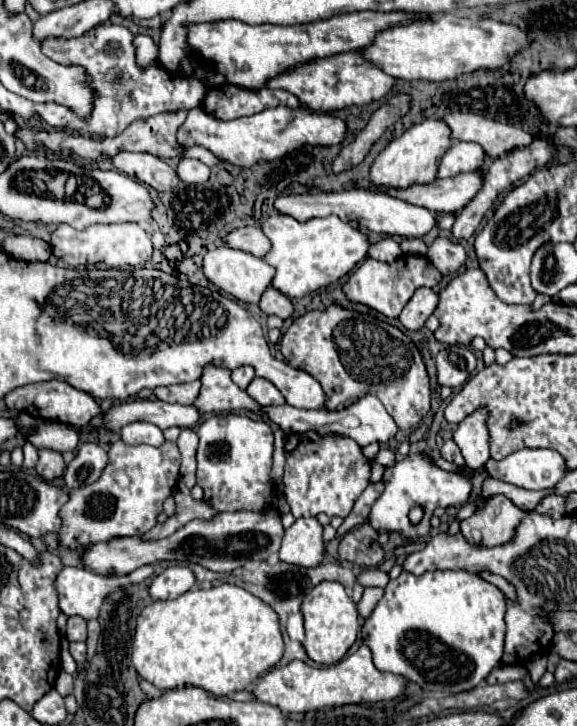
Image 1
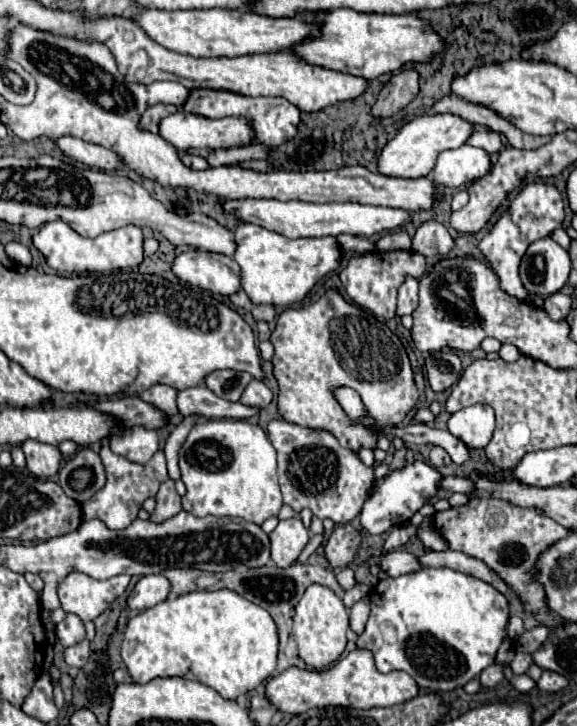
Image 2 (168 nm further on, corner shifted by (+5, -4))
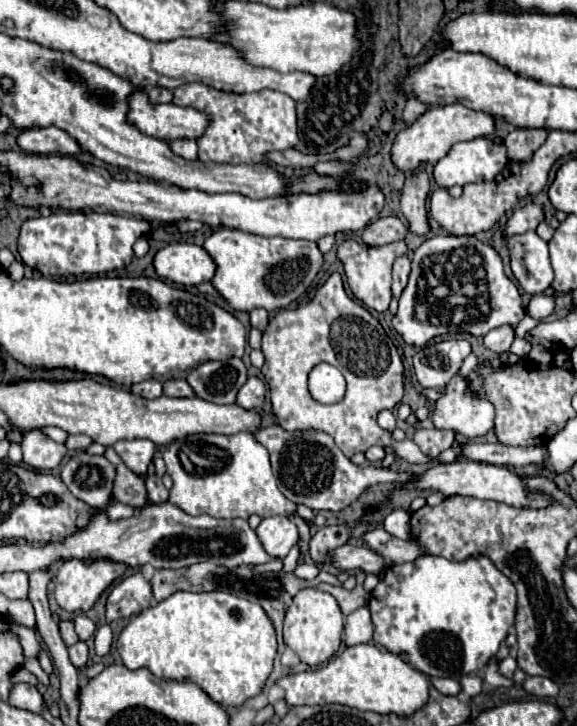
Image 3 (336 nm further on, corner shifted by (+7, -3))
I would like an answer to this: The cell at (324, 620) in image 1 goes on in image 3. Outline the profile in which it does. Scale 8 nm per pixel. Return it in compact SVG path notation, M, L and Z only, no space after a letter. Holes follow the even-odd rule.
M304 588L294 596L292 606L286 610L284 618L284 642L292 648L302 662L308 666L320 666L328 662L340 648L344 632L344 614L336 604L334 596L318 588Z

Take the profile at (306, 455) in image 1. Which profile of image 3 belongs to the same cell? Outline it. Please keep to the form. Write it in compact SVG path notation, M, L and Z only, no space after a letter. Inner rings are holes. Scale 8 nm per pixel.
M268 426L256 432L256 440L270 452L270 462L274 476L278 480L280 492L296 502L304 504L316 512L330 510L340 512L354 504L364 490L380 482L408 482L408 478L416 478L414 472L394 472L380 466L356 466L344 452L334 444L332 436L320 430L296 430L288 432L282 426Z

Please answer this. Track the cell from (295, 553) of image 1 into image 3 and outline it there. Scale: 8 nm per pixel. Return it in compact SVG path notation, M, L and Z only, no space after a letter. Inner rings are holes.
M288 516L264 518L256 528L256 534L262 540L264 550L274 558L284 558L298 542L298 528L288 520Z

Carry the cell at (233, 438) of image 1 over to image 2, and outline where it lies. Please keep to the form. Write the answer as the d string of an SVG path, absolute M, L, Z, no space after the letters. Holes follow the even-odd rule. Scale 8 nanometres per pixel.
M208 419L192 427L190 435L180 447L180 473L186 485L186 495L182 497L182 509L196 515L216 515L216 517L240 517L250 523L264 523L264 519L278 515L282 507L282 493L276 477L276 451L268 441L266 433L252 423L232 421L232 419Z

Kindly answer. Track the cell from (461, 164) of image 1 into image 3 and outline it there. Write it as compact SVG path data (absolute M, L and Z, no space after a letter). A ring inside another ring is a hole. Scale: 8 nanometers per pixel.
M474 138L470 142L458 142L450 148L450 152L434 166L434 180L440 188L464 186L470 182L490 182L506 164L508 164L508 156L504 144L496 146L488 138Z

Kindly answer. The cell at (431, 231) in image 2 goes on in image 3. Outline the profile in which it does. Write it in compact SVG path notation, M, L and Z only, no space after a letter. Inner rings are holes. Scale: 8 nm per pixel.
M424 170L406 178L404 192L402 192L402 214L408 220L408 230L420 238L428 236L428 212L426 212L426 198L430 192L428 174Z

